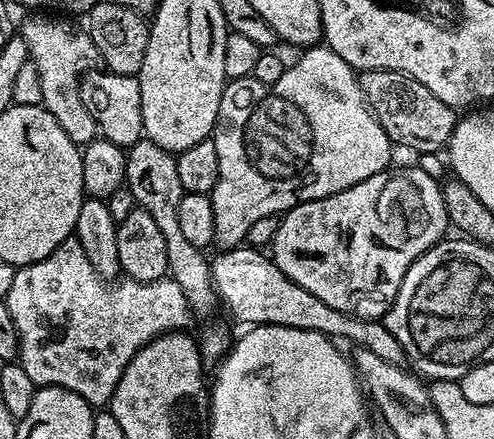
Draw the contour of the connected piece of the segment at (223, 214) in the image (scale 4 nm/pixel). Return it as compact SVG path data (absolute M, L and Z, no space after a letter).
M310 46L300 55L294 64L286 67L279 82L268 85L244 76L229 80L223 90L219 118L211 137L215 150L219 150L219 178L211 199L215 210L215 240L222 249L238 247L259 218L284 214L297 204L339 194L363 182L363 178L371 178L371 174L390 167L391 141L366 104L355 69L327 46Z

